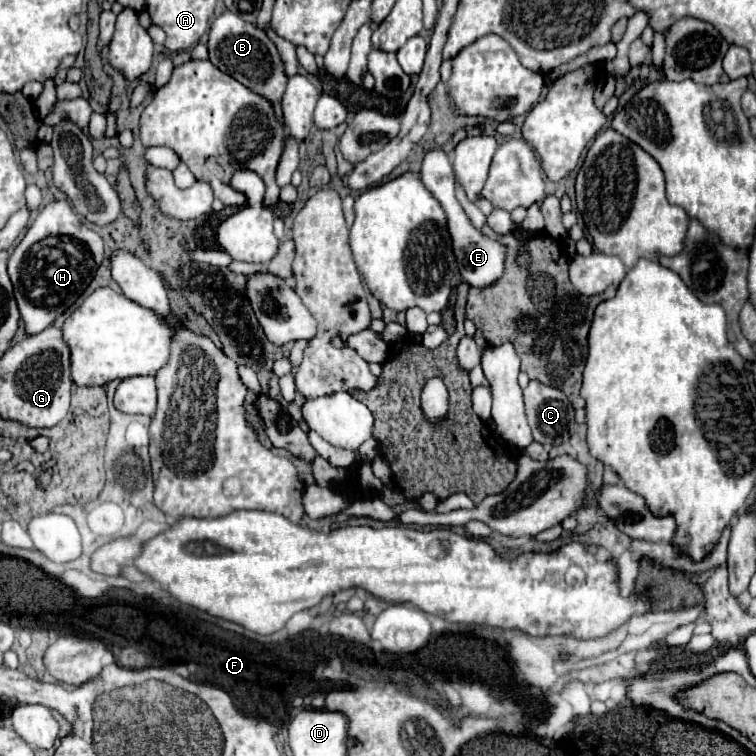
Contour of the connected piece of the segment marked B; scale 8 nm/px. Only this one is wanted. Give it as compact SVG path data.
M224 11L212 23L208 51L210 51L210 61L220 71L238 79L242 85L246 85L248 89L264 95L272 103L282 99L282 93L284 93L286 81L288 81L288 77L284 73L284 63L278 55L276 45L256 25L242 21L238 15L234 15L230 11Z

